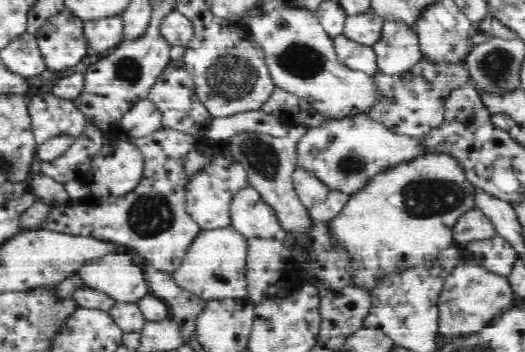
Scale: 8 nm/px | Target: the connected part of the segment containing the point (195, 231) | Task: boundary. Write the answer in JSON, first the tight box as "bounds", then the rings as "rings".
{"bounds":[32,128,202,275],"rings":[[[160,128],[154,134],[136,140],[134,143],[144,157],[144,179],[135,192],[121,198],[92,197],[55,204],[43,223],[32,230],[88,236],[128,246],[136,250],[136,254],[144,260],[144,266],[172,275],[182,266],[184,256],[202,234],[202,228],[186,210],[186,181],[181,170],[183,158],[195,140],[192,136],[169,128]]]}

